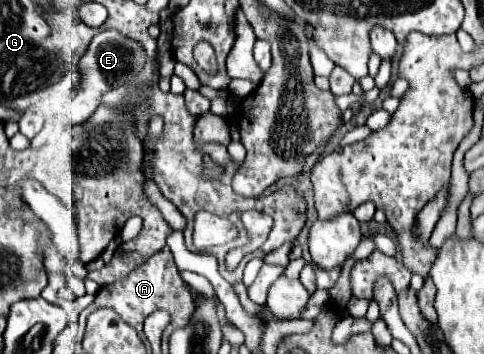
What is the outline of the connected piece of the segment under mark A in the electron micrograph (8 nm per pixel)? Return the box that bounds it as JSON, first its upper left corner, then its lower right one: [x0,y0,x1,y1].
[80,246,194,336]

